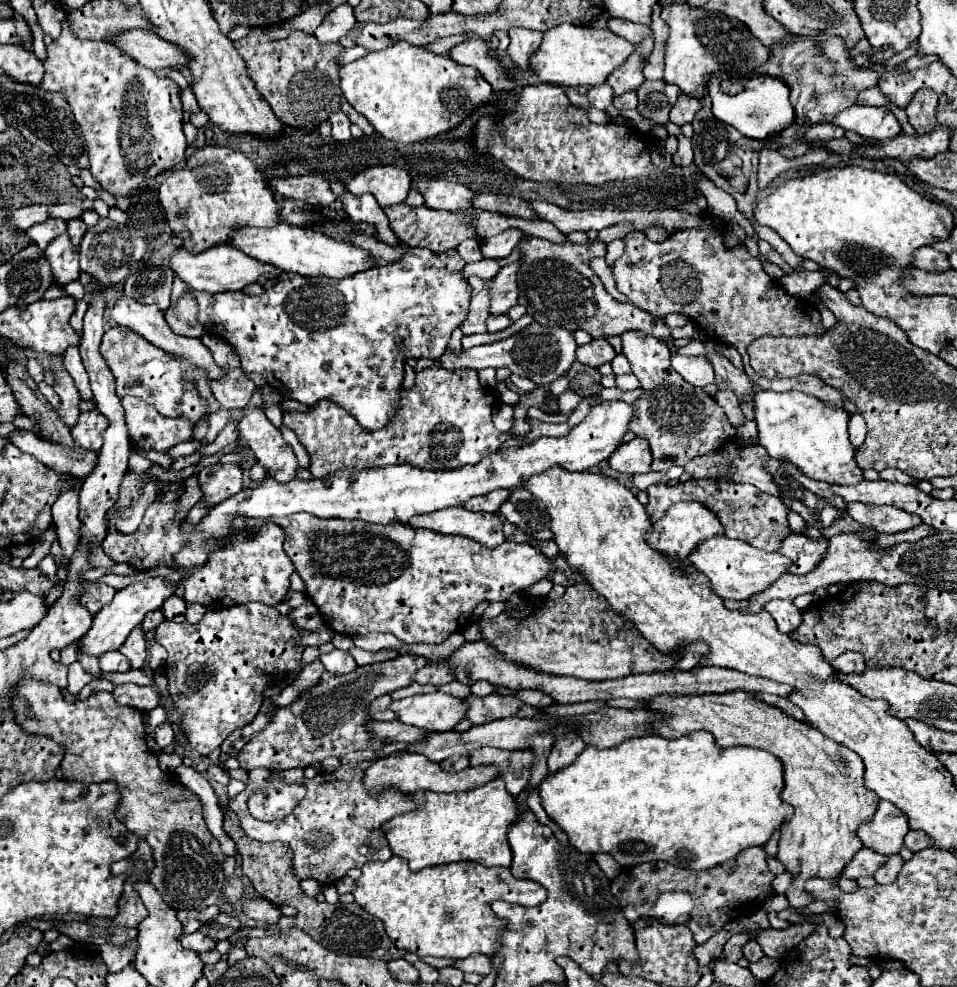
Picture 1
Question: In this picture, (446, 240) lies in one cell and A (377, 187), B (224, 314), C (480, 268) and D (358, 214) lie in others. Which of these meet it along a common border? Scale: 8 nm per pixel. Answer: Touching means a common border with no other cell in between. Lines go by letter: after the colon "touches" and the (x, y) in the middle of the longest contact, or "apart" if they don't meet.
A: touches (393, 204)
B: touches (424, 247)
C: apart
D: touches (390, 226)

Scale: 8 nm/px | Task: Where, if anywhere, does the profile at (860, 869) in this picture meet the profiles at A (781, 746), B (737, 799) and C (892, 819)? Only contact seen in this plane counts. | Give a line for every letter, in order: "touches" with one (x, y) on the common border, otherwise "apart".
A: touches (850, 860)
B: apart
C: touches (875, 851)

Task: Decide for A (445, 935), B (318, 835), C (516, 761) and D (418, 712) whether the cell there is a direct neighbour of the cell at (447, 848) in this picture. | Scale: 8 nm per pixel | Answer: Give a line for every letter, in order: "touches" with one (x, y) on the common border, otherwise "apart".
A: touches (446, 863)
B: touches (393, 817)
C: touches (506, 788)
D: apart

